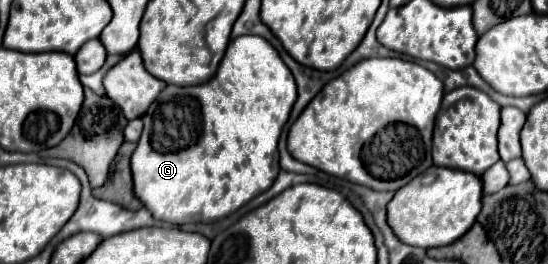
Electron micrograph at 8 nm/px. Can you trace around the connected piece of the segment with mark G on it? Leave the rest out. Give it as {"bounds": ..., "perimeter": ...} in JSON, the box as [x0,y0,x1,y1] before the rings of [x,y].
{"bounds":[131,36,297,224],"perimeter":[[[237,36],[229,42],[227,52],[219,64],[217,74],[205,82],[205,84],[197,84],[197,86],[167,86],[157,100],[151,104],[151,108],[147,110],[147,114],[143,116],[145,128],[141,134],[141,140],[131,156],[131,170],[133,170],[133,184],[135,184],[135,194],[137,198],[145,204],[145,208],[159,220],[167,220],[167,222],[175,222],[175,224],[185,224],[185,222],[193,222],[193,220],[201,220],[201,222],[213,222],[219,218],[225,218],[229,214],[233,214],[235,210],[239,210],[241,206],[245,206],[249,200],[253,200],[255,196],[263,194],[267,188],[271,188],[271,184],[275,182],[275,176],[279,174],[279,156],[277,156],[277,142],[281,136],[281,130],[289,118],[289,112],[293,108],[297,100],[297,86],[295,80],[289,72],[289,68],[283,64],[283,60],[279,58],[279,54],[275,52],[275,48],[263,40],[261,36]]]}

